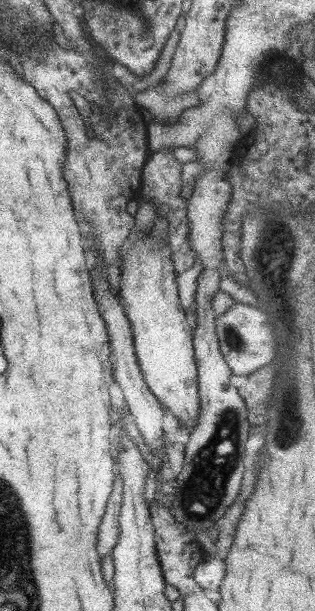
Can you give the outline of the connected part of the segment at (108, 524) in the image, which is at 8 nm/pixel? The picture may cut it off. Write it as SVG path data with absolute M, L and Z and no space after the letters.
M114 468L115 481L106 502L102 522L98 526L98 536L96 542L96 552L99 560L102 560L106 554L111 554L119 534L119 509L121 506L121 480L117 474L117 468Z

